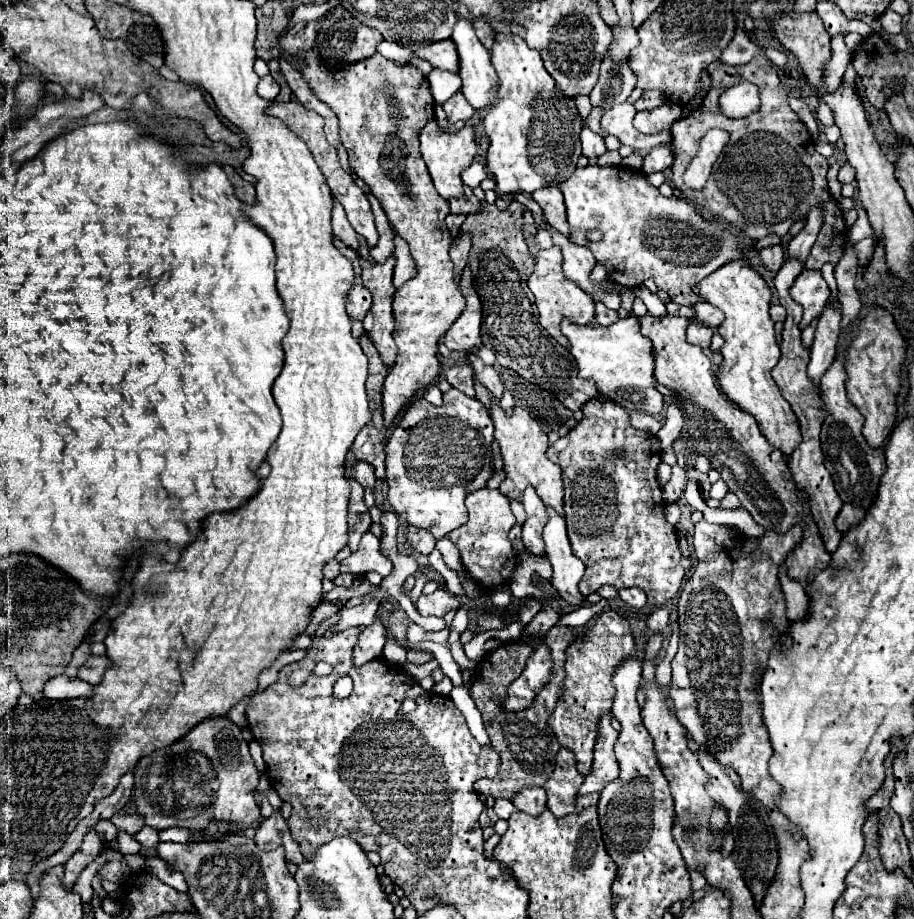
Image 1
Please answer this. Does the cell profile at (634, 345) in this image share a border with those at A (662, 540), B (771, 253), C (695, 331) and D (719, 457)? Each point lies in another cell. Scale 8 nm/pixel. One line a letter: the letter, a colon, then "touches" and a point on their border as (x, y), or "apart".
A: touches (616, 403)
B: apart
C: apart
D: touches (651, 349)

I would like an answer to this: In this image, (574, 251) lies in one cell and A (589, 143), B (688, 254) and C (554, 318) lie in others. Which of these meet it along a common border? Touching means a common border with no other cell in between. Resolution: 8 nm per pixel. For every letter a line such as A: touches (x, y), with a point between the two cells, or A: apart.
A: apart
B: touches (586, 247)
C: touches (571, 279)

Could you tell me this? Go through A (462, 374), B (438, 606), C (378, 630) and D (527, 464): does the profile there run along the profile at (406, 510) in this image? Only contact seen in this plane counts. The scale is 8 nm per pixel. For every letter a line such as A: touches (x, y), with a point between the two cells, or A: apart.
A: touches (462, 391)
B: apart
C: apart
D: touches (492, 423)

